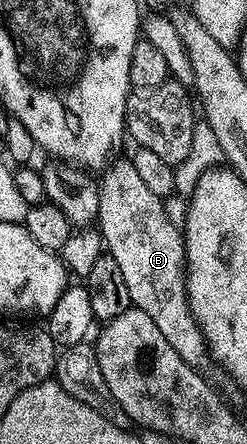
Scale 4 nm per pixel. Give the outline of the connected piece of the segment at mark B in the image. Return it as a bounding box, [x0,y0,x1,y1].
[97,158,209,370]

